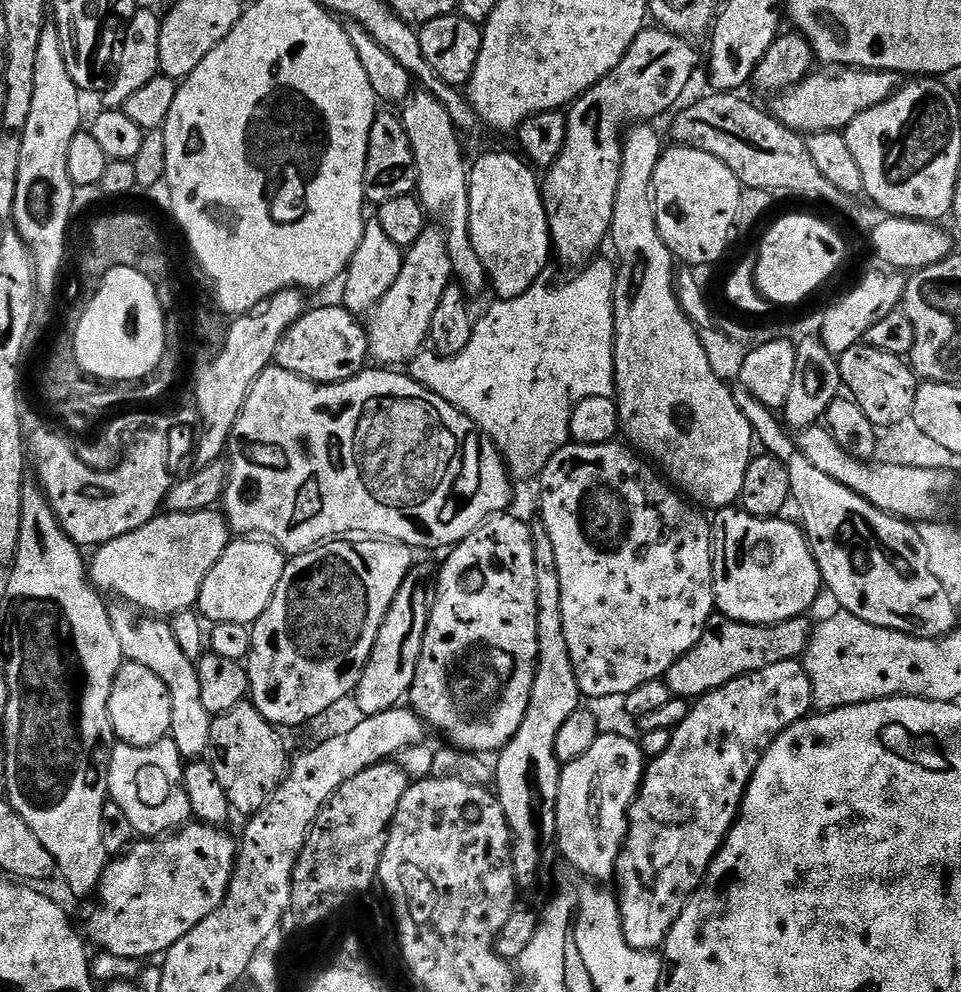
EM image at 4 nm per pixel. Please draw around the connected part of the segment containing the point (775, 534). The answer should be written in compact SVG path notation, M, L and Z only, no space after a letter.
M743 507L722 508L715 513L712 525L712 586L716 589L719 615L747 624L777 625L787 620L799 620L808 614L824 588L818 562L808 545L808 538L799 523L752 516Z

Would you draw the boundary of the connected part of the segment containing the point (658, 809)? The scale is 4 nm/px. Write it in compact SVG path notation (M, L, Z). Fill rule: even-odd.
M787 660L778 662L774 666L766 666L766 670L751 672L745 676L740 676L734 682L726 682L718 690L708 692L699 697L689 707L686 718L677 728L671 729L672 741L666 750L658 757L650 760L645 767L644 780L640 784L640 792L636 795L636 801L632 804L632 810L628 813L628 839L624 842L624 849L620 852L620 863L616 869L614 877L614 895L620 902L620 917L622 918L622 930L626 942L643 952L663 949L664 940L670 934L674 922L682 914L682 910L688 904L689 898L695 892L700 891L700 885L704 883L704 876L708 872L708 867L712 865L714 857L720 853L720 848L728 838L728 831L735 824L737 816L740 815L740 806L744 802L744 791L748 789L748 783L752 780L754 770L760 765L760 759L766 754L766 750L778 737L792 724L797 724L805 716L813 711L812 707L812 683L810 674L804 668L800 660Z

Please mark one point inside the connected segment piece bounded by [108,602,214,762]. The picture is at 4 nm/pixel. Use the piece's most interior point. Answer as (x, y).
(147, 640)

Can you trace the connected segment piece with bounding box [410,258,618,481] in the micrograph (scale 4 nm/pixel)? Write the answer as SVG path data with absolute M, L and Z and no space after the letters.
M600 259L581 267L573 280L557 288L537 282L518 298L497 299L496 304L489 306L488 313L473 323L470 346L466 346L466 350L453 356L425 350L410 362L412 379L471 418L480 431L496 443L504 465L517 481L535 481L553 454L569 443L570 420L574 418L578 402L586 398L615 397L614 290L618 268L611 259Z

